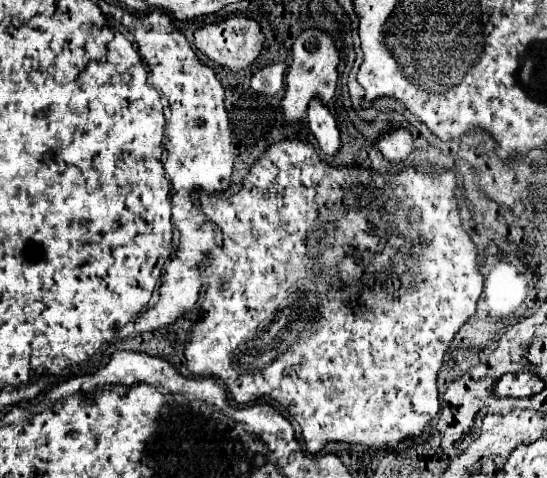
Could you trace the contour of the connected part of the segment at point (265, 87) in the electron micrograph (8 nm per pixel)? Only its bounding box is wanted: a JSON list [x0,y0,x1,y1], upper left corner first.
[252,62,286,94]

